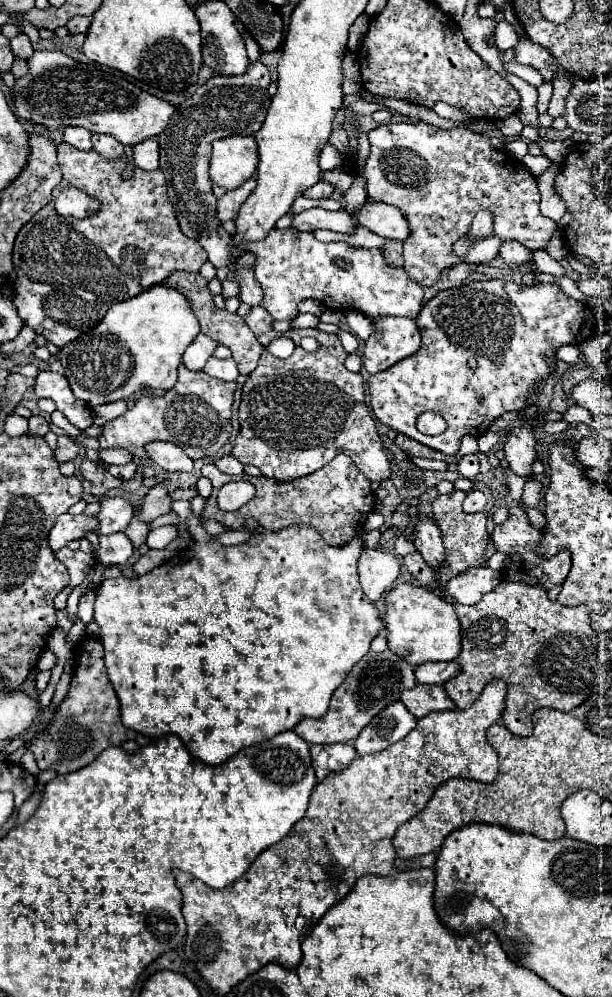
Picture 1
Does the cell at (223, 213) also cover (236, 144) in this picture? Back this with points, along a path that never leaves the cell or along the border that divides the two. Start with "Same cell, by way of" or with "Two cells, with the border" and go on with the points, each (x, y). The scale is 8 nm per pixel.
Two cells, with the border (226, 190), (231, 190), (236, 188), (236, 186), (242, 185), (249, 177), (252, 177), (254, 174), (256, 174)

